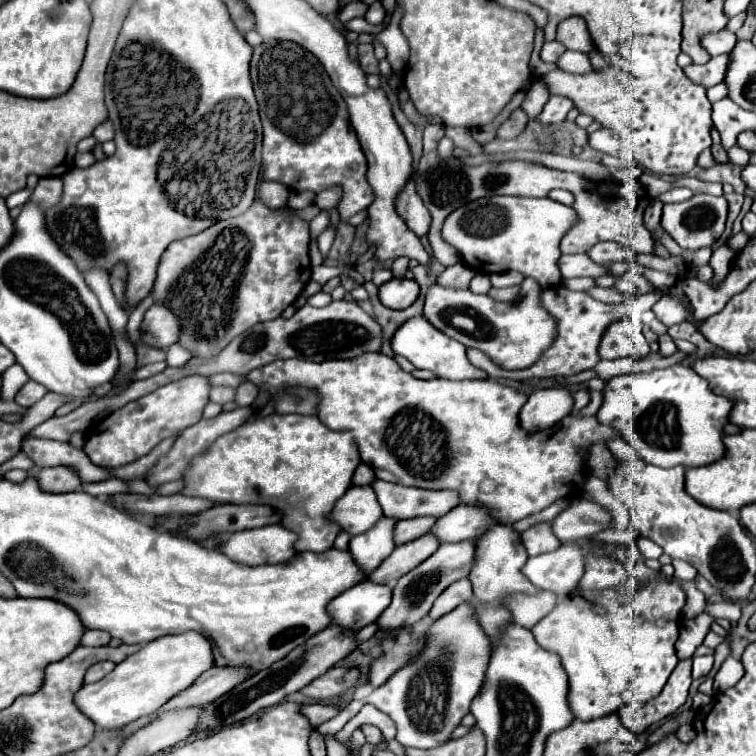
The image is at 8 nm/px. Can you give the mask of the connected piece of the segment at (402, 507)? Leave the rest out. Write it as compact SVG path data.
M382 480L372 484L384 516L402 520L416 516L440 518L460 504L460 496L454 490L422 490L414 486L398 486Z

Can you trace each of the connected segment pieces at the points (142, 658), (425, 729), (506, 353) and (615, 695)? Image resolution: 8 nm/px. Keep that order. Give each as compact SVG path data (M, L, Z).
M188 630L174 636L156 638L140 648L140 652L128 656L100 682L86 684L76 694L76 706L90 716L98 728L122 728L142 716L150 716L160 710L178 692L190 688L196 678L214 666L212 640L196 630Z
M464 602L464 606L458 606L434 622L426 632L426 640L426 650L414 664L398 670L386 686L372 690L366 698L366 702L396 722L396 740L406 748L436 748L450 740L454 728L458 728L462 718L470 712L470 704L484 684L490 660L488 638L474 620L470 602Z
M524 278L516 302L498 302L488 294L474 294L470 288L450 288L436 282L426 292L424 316L432 326L458 340L466 348L482 350L506 370L520 370L528 368L530 362L536 362L556 334L554 320L546 314L546 310L542 310L540 290L542 288L538 282L532 282L532 278Z
M630 580L622 582L618 590L580 590L572 592L570 596L560 596L558 606L542 618L534 628L532 634L536 642L552 650L560 656L560 664L570 680L570 708L574 710L576 718L582 722L590 722L608 714L618 712L620 706L630 702L648 702L656 698L670 672L676 668L676 640L680 630L680 612L686 604L686 594L680 590L680 586L660 580L656 584L648 584L646 588L632 590Z

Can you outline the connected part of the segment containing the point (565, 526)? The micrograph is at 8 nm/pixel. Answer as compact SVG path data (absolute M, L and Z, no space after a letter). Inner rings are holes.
M576 498L554 518L552 530L560 542L576 542L588 540L594 534L608 530L610 524L612 514L604 506L586 498Z

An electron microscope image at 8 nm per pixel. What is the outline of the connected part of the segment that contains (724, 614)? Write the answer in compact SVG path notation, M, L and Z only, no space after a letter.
M714 602L708 604L704 612L708 612L714 618L728 618L730 622L738 622L740 620L740 608L736 608L738 604L732 602Z

